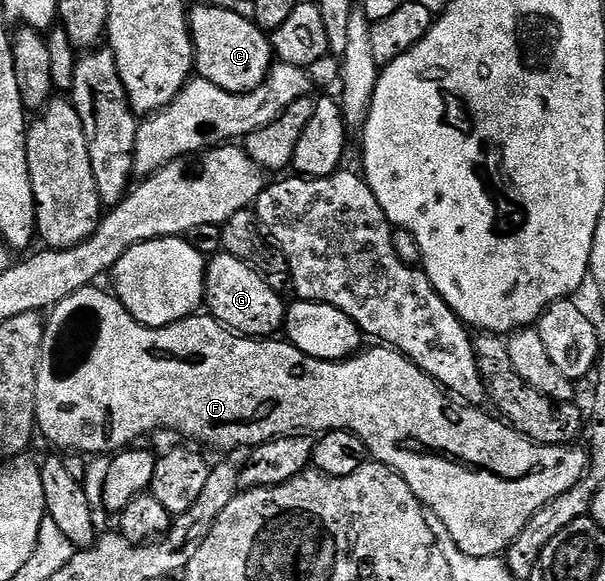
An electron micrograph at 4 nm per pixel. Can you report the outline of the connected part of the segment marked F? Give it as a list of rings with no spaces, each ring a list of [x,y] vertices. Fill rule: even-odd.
[[[89,288],[74,292],[66,300],[51,307],[50,313],[46,318],[44,328],[44,339],[42,340],[42,352],[40,353],[40,363],[36,369],[36,424],[39,433],[44,433],[44,438],[48,442],[53,442],[60,452],[75,452],[81,456],[112,456],[122,450],[127,450],[139,438],[146,439],[152,436],[158,429],[172,429],[180,434],[181,439],[188,440],[193,438],[201,447],[217,446],[220,450],[232,450],[235,446],[248,446],[255,448],[262,443],[268,442],[272,438],[283,438],[285,434],[299,434],[301,432],[327,432],[329,430],[350,430],[358,435],[364,442],[365,451],[375,461],[381,462],[384,466],[389,466],[394,472],[398,472],[410,484],[410,492],[424,507],[431,517],[442,520],[446,524],[446,532],[458,544],[466,556],[478,556],[479,558],[495,558],[503,555],[508,546],[516,539],[518,532],[526,528],[526,524],[535,516],[538,511],[550,500],[562,496],[584,475],[588,469],[587,449],[579,445],[571,446],[537,446],[524,434],[520,434],[507,422],[499,417],[484,418],[484,414],[472,404],[457,404],[441,386],[426,372],[422,372],[404,354],[391,348],[376,348],[380,350],[361,349],[352,355],[338,362],[323,362],[317,358],[307,358],[297,346],[293,346],[287,340],[261,340],[258,338],[243,337],[223,326],[211,316],[193,316],[183,318],[180,322],[175,322],[162,328],[150,328],[140,322],[135,322],[130,316],[130,312],[115,293],[104,290]]]

